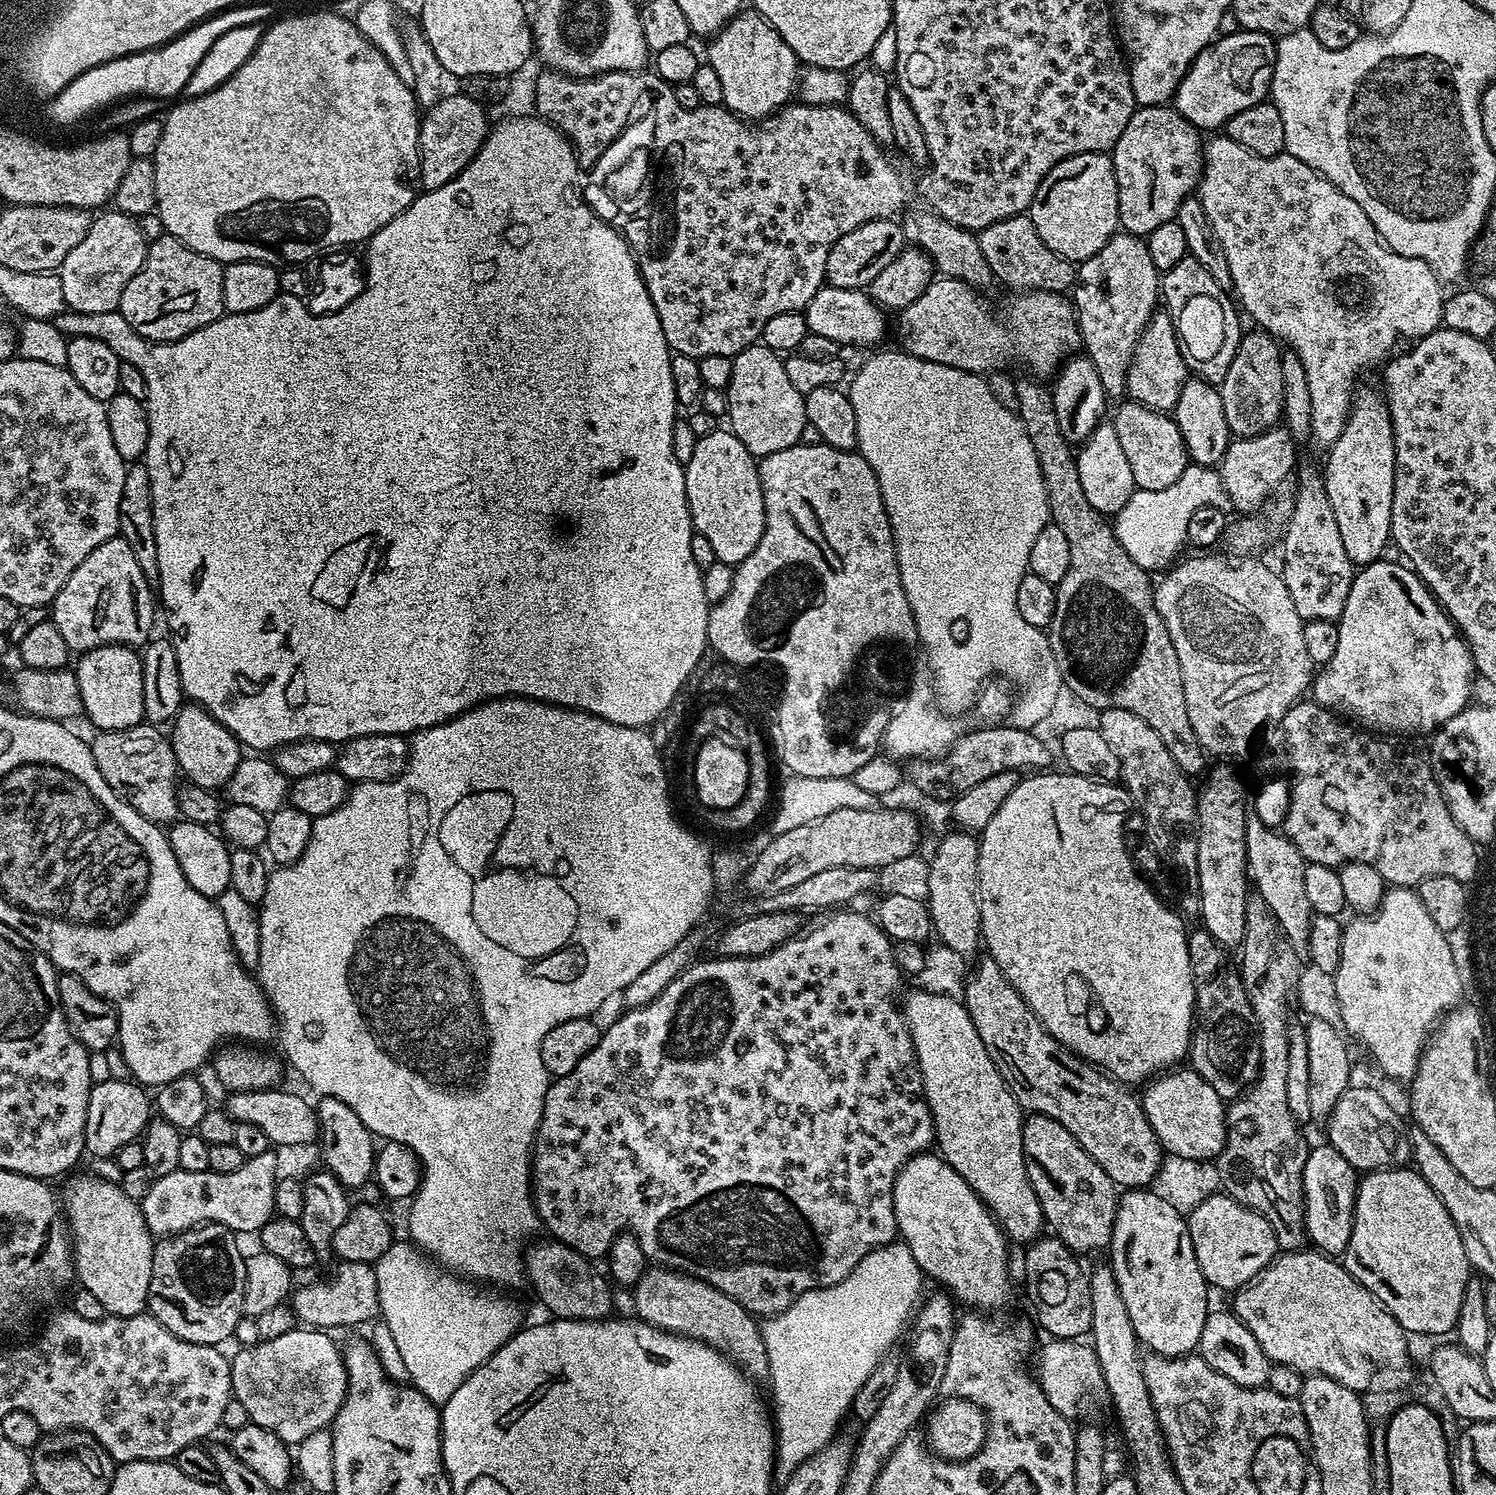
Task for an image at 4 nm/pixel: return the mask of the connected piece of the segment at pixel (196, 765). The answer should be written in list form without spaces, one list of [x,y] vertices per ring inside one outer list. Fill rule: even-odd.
[[[185,703],[171,721],[170,739],[177,769],[182,773],[183,779],[190,784],[197,784],[209,790],[223,789],[230,782],[234,770],[238,770],[238,762],[242,758],[242,745],[222,722],[218,722],[201,708],[198,704]]]

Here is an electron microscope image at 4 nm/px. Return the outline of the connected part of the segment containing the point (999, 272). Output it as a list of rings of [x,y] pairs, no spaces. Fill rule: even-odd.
[[[1021,214],[1005,220],[994,222],[990,226],[979,229],[982,254],[986,254],[986,262],[990,266],[993,277],[1001,280],[1008,290],[1020,292],[1059,292],[1067,293],[1076,282],[1076,268],[1073,261],[1062,258],[1038,238],[1038,230],[1034,230],[1031,215]]]

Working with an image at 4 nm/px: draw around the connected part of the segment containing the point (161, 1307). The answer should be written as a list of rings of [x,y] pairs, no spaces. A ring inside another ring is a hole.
[[[207,1223],[179,1232],[176,1236],[165,1236],[153,1247],[147,1311],[158,1322],[162,1322],[162,1326],[166,1326],[170,1334],[186,1342],[213,1346],[223,1345],[223,1340],[228,1342],[233,1339],[235,1326],[244,1310],[242,1298],[246,1278],[246,1256],[245,1253],[240,1253],[236,1240],[237,1233],[231,1232],[226,1226]]]

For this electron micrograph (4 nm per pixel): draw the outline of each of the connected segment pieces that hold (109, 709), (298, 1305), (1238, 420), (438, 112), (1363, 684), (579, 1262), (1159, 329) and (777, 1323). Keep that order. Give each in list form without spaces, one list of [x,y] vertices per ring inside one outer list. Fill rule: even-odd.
[[[107,644],[83,653],[74,665],[78,690],[82,694],[83,715],[100,732],[121,732],[144,720],[142,666],[144,661],[135,647]]]
[[[344,1261],[337,1265],[327,1281],[318,1280],[298,1286],[291,1293],[290,1307],[303,1325],[317,1330],[333,1330],[340,1326],[367,1325],[379,1317],[377,1276],[373,1265]]]
[[[1263,330],[1256,332],[1245,331],[1240,337],[1240,348],[1236,352],[1234,362],[1226,374],[1224,383],[1219,385],[1222,394],[1222,406],[1226,406],[1226,420],[1230,426],[1233,437],[1243,438],[1257,436],[1268,432],[1281,423],[1284,415],[1284,378],[1282,376],[1281,345],[1275,336]]]
[[[472,94],[467,96],[441,95],[438,101],[423,113],[420,122],[420,188],[441,188],[454,179],[478,154],[490,131],[485,105],[475,100]]]
[[[1381,558],[1374,561],[1373,564],[1363,565],[1357,571],[1355,578],[1352,579],[1350,598],[1346,598],[1346,606],[1342,610],[1338,621],[1340,625],[1338,630],[1338,650],[1334,650],[1334,658],[1330,658],[1330,662],[1323,665],[1315,673],[1310,696],[1322,707],[1328,708],[1341,717],[1363,726],[1365,729],[1375,730],[1380,734],[1392,734],[1388,732],[1401,732],[1404,736],[1412,736],[1415,732],[1432,734],[1439,730],[1443,724],[1450,722],[1450,718],[1454,718],[1454,714],[1458,714],[1462,709],[1469,707],[1471,700],[1468,699],[1472,696],[1472,679],[1477,679],[1478,676],[1476,661],[1468,641],[1464,639],[1460,629],[1452,621],[1452,617],[1445,612],[1444,605],[1433,596],[1432,591],[1428,589],[1428,585],[1420,579],[1420,575],[1407,563],[1399,562],[1400,564],[1395,564],[1394,561],[1388,559]]]
[[[547,1238],[541,1244],[533,1243],[526,1252],[526,1280],[532,1283],[536,1296],[549,1308],[553,1317],[561,1320],[603,1320],[613,1311],[612,1288],[605,1273],[595,1268],[587,1256],[578,1254],[570,1246],[561,1244],[555,1238]]]
[[[1157,311],[1146,326],[1146,330],[1140,335],[1140,341],[1128,371],[1127,395],[1135,403],[1144,404],[1156,412],[1171,413],[1179,403],[1189,379],[1190,364],[1180,346],[1180,337],[1176,334],[1174,322],[1167,311]]]
[[[903,1242],[876,1248],[842,1282],[825,1288],[815,1288],[798,1297],[789,1308],[776,1316],[769,1316],[760,1324],[762,1342],[766,1342],[768,1376],[772,1380],[774,1404],[774,1431],[776,1434],[777,1477],[787,1478],[802,1462],[815,1452],[832,1443],[836,1427],[844,1415],[849,1415],[855,1395],[861,1390],[870,1372],[880,1360],[893,1351],[896,1339],[905,1335],[918,1305],[921,1303],[920,1287],[926,1284],[914,1254]]]

